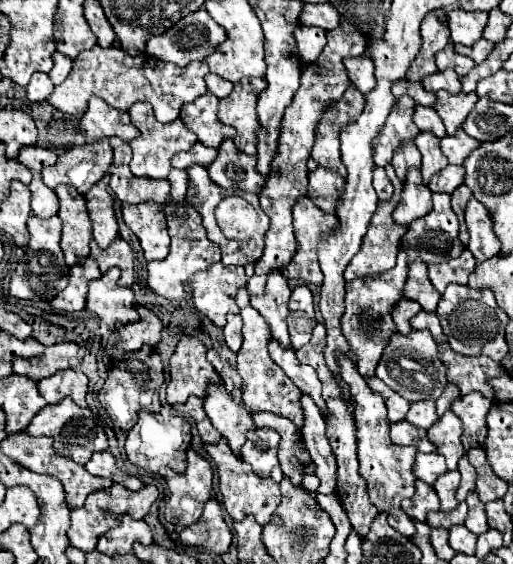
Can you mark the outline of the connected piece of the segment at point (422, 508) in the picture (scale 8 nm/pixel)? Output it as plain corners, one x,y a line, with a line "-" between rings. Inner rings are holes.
422,481
416,483
416,493
412,499
402,501
402,511
414,521
424,523
428,511
440,511
440,499
434,489

